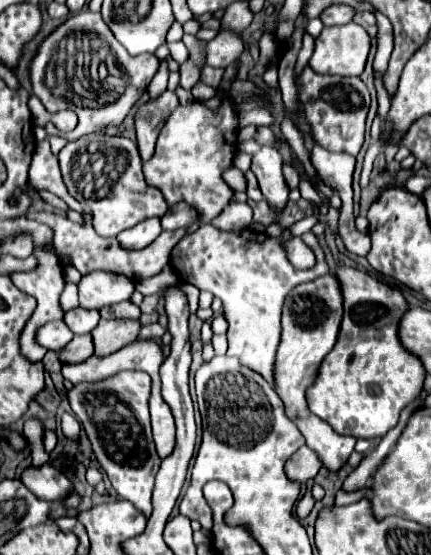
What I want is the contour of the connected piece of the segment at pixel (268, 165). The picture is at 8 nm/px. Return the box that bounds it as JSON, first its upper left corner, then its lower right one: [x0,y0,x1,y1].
[251,146,289,216]

